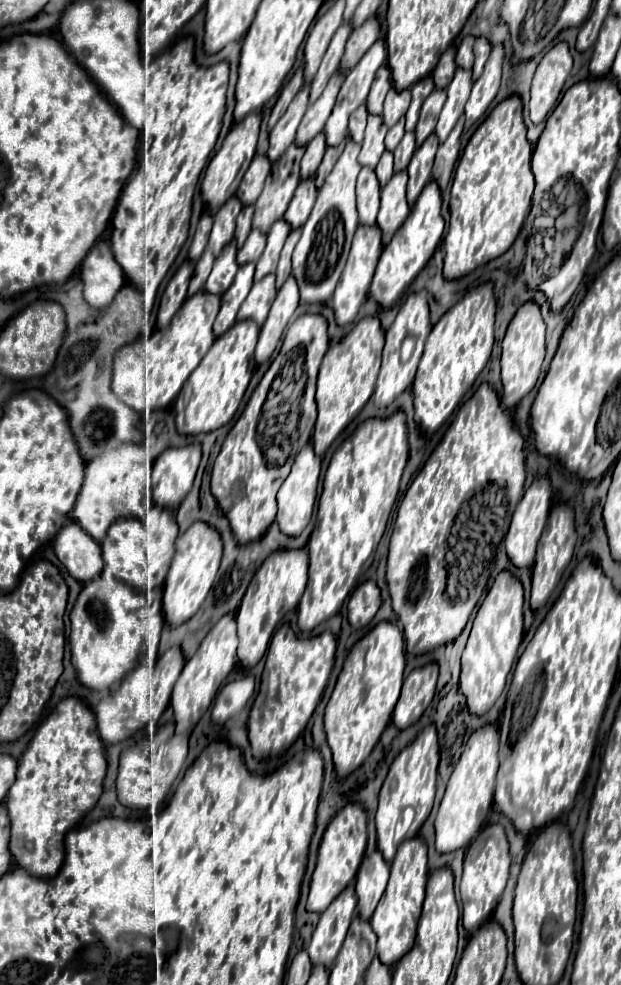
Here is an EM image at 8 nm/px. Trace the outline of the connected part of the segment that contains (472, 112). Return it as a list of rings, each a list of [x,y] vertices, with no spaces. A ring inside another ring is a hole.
[[[492,45],[490,57],[486,61],[484,73],[474,81],[470,99],[466,103],[466,127],[476,123],[492,103],[492,99],[498,93],[500,87],[500,75],[502,75],[502,61],[504,61],[504,47]]]

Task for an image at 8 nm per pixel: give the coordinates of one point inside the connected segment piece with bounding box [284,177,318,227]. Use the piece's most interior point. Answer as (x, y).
(303, 201)

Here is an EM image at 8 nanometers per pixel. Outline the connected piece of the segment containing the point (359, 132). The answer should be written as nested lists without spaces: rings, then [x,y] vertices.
[[[360,105],[352,115],[350,115],[350,135],[356,143],[362,143],[364,139],[364,127],[366,127],[366,105]]]

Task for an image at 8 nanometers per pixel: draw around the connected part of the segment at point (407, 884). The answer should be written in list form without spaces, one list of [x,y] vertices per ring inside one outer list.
[[[420,837],[404,839],[398,847],[398,853],[390,865],[390,879],[388,887],[370,919],[374,933],[378,935],[378,957],[384,965],[394,965],[414,943],[416,937],[416,923],[420,917],[422,901],[424,901],[424,887],[426,887],[428,867],[426,867],[426,843]]]

